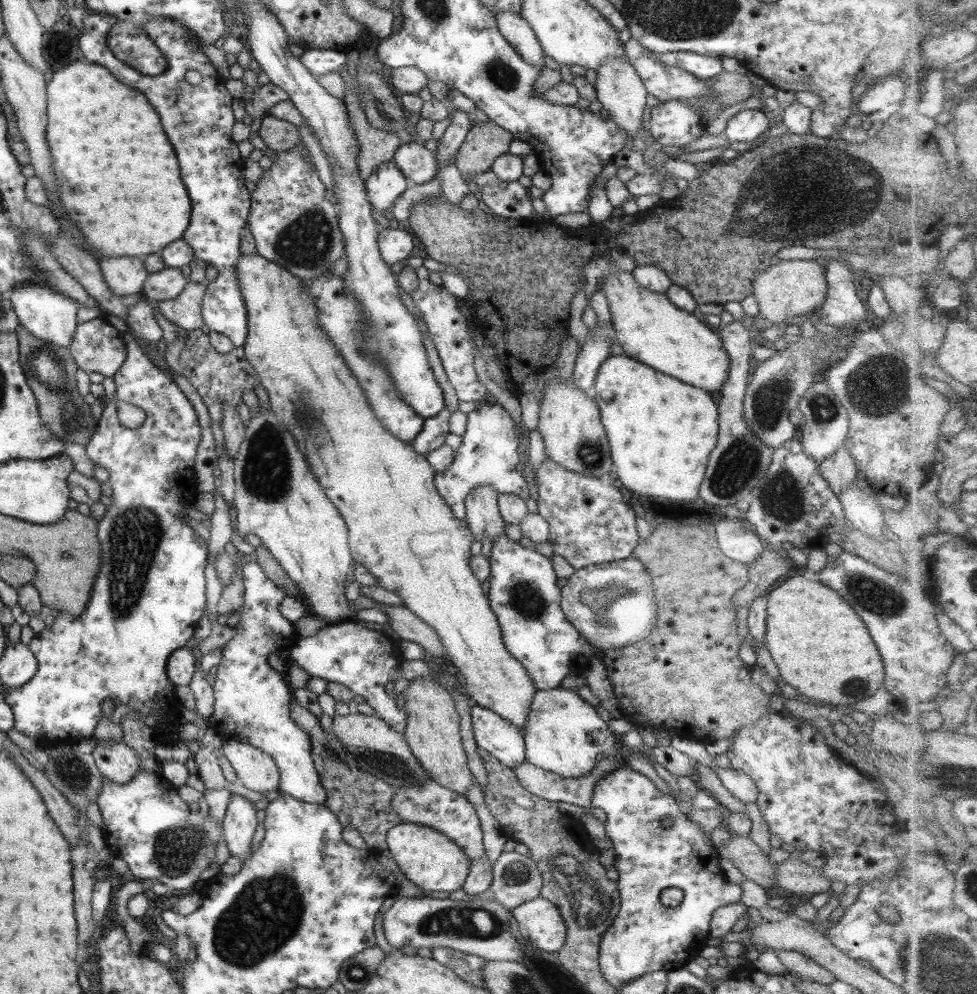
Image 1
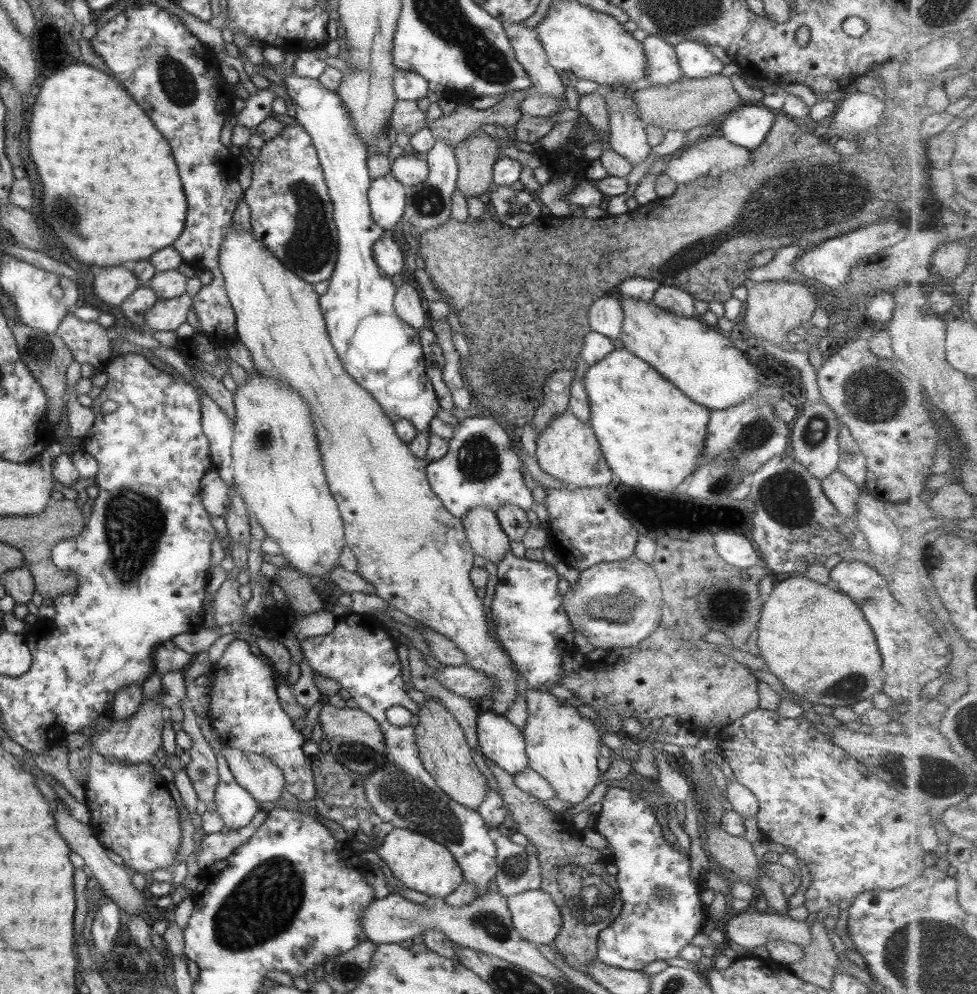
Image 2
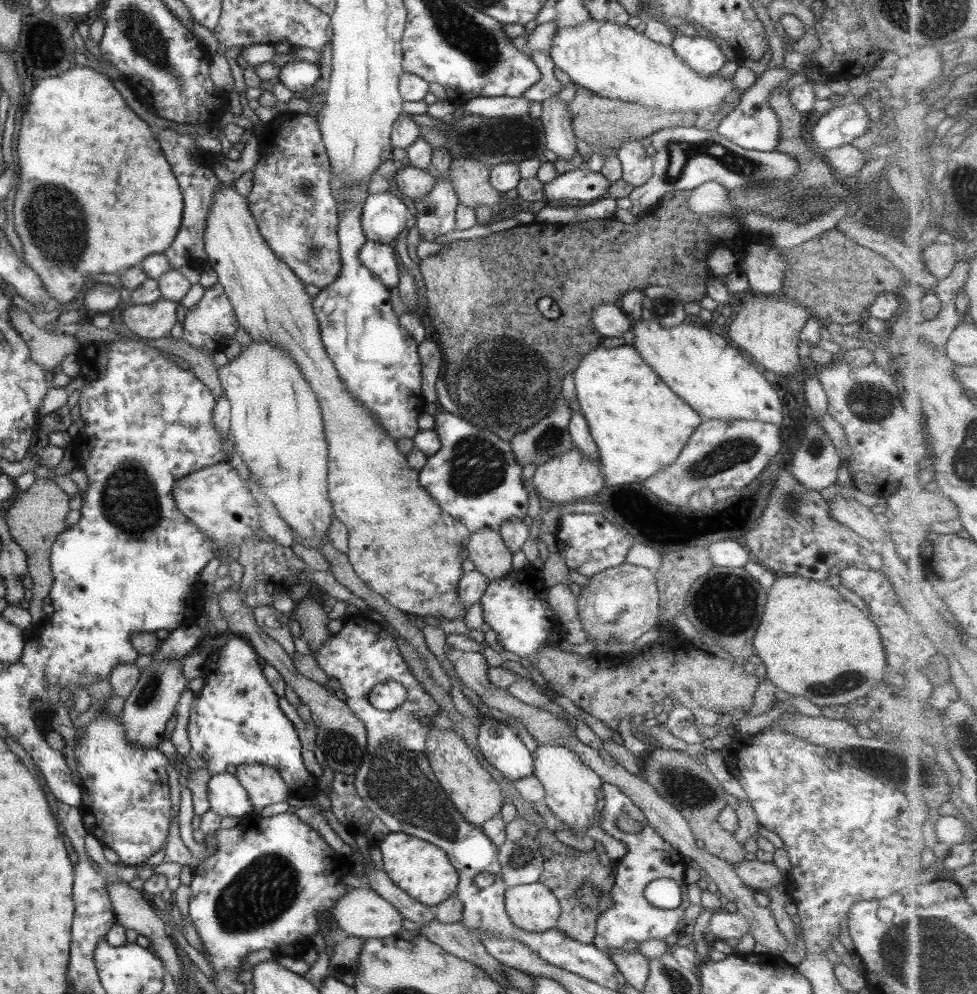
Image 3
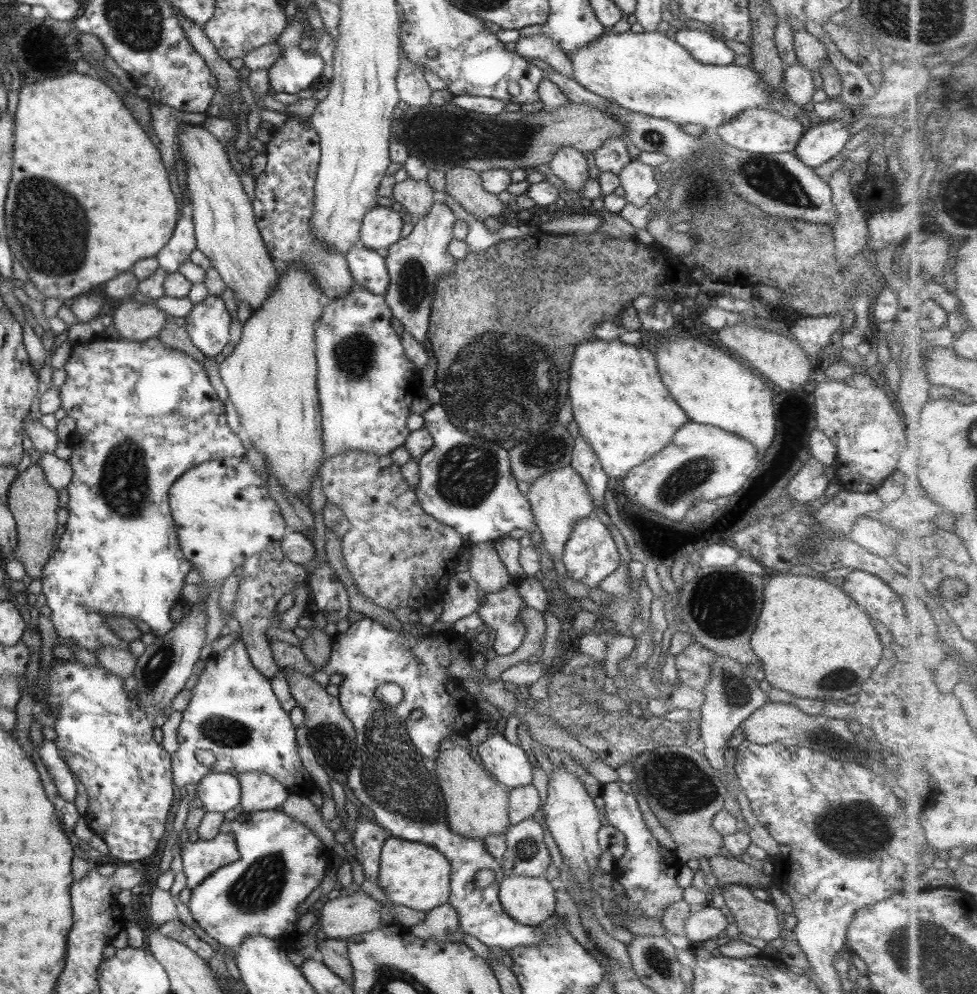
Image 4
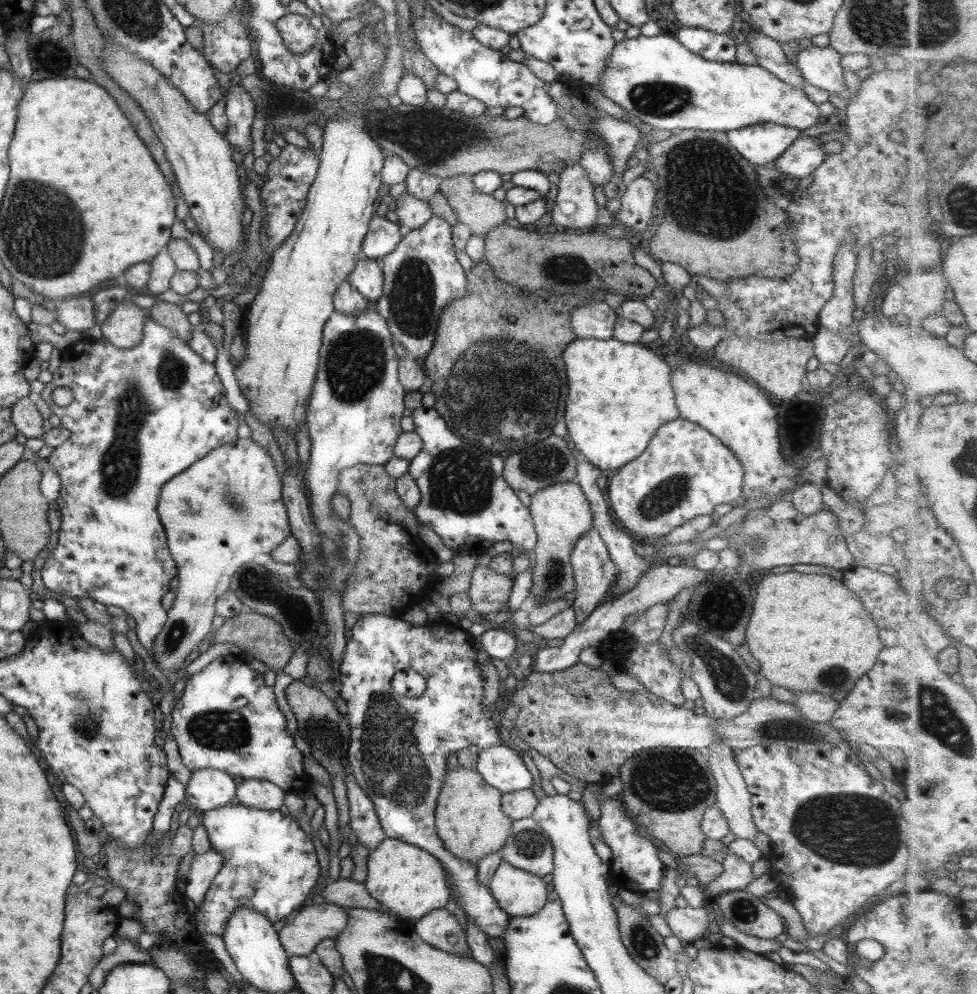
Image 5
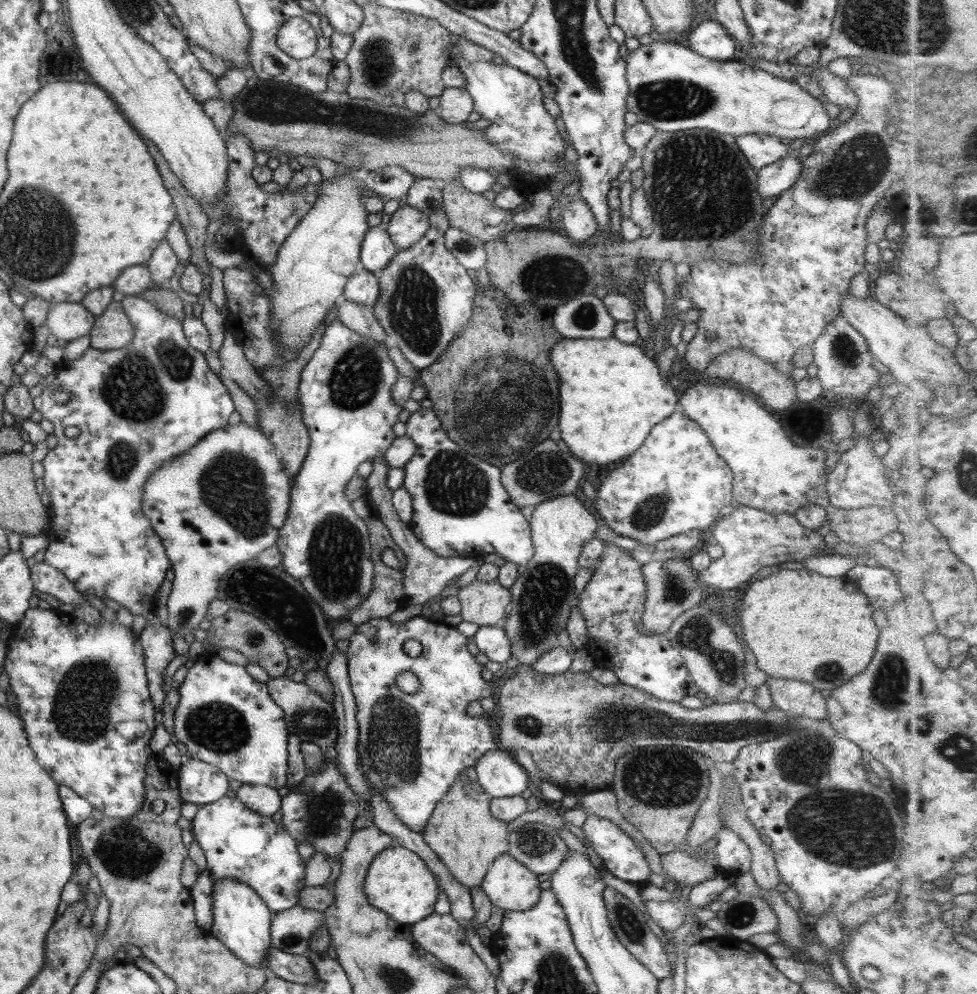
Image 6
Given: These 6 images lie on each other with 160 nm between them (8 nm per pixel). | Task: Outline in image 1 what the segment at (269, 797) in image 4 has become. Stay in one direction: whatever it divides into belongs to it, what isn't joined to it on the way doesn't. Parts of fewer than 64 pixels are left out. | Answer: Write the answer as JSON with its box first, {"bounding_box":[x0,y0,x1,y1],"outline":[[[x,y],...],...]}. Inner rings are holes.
{"bounding_box":[220,741,279,792],"outline":[[[225,741],[220,752],[233,768],[237,782],[253,792],[269,792],[279,784],[279,771],[273,759],[249,744]]]}

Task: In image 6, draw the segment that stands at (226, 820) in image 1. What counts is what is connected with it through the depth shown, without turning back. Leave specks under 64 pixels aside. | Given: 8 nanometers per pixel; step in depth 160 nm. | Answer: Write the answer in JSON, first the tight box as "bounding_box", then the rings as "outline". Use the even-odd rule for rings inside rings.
{"bounding_box":[175,760,228,807],"outline":[[[183,760],[175,768],[177,790],[184,802],[198,807],[228,794],[227,778],[216,766],[199,760]]]}

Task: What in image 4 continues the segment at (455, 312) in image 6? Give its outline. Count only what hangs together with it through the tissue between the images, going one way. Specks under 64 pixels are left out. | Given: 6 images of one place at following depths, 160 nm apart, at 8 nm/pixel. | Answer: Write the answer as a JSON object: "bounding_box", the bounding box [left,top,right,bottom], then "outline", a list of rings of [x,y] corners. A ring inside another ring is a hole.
{"bounding_box":[382,198,454,344],"outline":[[[436,198],[428,213],[414,222],[407,236],[391,244],[384,257],[388,272],[388,285],[382,296],[384,303],[389,307],[391,316],[419,344],[425,340],[438,275],[448,274],[454,269],[454,259],[447,252],[449,240],[453,238],[453,217],[445,202]]]}

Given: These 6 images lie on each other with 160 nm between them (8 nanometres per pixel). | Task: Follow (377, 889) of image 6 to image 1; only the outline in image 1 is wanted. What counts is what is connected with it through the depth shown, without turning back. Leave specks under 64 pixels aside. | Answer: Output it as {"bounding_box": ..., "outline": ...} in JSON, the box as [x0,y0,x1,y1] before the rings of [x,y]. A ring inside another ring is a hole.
{"bounding_box":[386,822,470,892],"outline":[[[403,822],[386,832],[386,849],[403,876],[417,888],[453,892],[459,890],[468,876],[470,861],[457,844],[433,828]]]}

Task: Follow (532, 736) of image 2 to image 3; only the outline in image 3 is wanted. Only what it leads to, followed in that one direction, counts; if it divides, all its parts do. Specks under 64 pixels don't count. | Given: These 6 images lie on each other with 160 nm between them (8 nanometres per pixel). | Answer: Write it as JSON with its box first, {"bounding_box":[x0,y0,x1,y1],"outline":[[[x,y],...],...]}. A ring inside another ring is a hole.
{"bounding_box":[532,745,601,836],"outline":[[[539,745],[535,749],[533,758],[532,775],[544,788],[544,798],[541,803],[544,803],[559,822],[563,822],[575,836],[584,834],[593,822],[596,797],[601,792],[601,779],[587,768],[570,748]]]}

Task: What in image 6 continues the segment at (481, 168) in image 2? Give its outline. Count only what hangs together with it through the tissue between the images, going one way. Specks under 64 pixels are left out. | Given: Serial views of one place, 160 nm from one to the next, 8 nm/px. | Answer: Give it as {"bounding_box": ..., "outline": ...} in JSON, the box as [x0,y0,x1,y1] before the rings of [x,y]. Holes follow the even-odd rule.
{"bounding_box":[441,179,515,241],"outline":[[[457,179],[450,180],[449,184],[441,190],[441,194],[442,211],[445,213],[445,218],[451,228],[462,230],[482,241],[494,240],[500,235],[513,231],[513,228],[515,228],[511,211],[501,210],[493,204],[493,201],[489,201],[481,195],[467,192],[465,188],[461,187],[461,183]]]}

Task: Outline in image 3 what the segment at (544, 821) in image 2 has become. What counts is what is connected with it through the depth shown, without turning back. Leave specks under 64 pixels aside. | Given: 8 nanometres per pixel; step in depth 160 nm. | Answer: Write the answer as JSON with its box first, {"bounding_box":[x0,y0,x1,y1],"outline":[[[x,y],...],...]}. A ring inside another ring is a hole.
{"bounding_box":[538,849,614,944],"outline":[[[593,849],[589,853],[580,851],[574,855],[554,853],[543,861],[542,874],[538,879],[538,883],[546,886],[558,900],[560,913],[554,927],[570,939],[585,944],[593,940],[595,921],[600,912],[612,903],[610,890],[614,874],[597,861],[597,855]]]}

